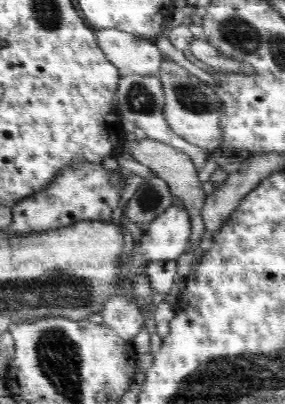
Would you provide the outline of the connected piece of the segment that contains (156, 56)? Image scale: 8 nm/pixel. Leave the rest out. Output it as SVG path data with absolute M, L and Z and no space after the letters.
M116 28L96 31L99 48L124 74L156 76L164 57L157 45Z

